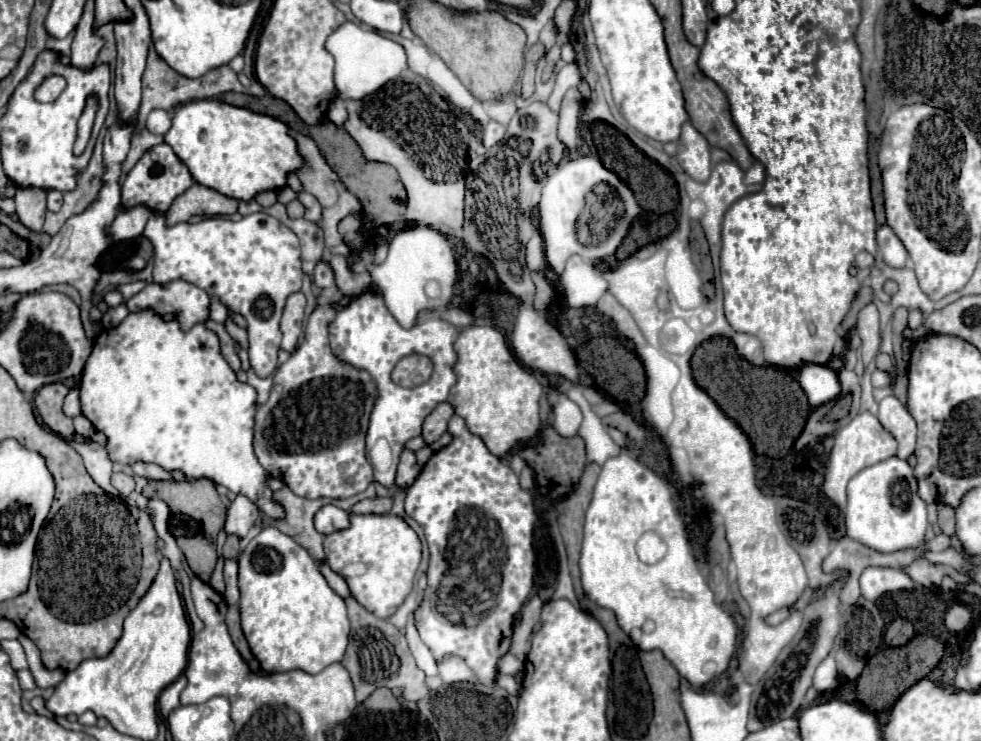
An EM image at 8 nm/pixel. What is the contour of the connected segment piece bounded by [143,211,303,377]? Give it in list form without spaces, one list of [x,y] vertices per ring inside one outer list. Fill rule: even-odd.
[[[157,211],[149,217],[143,235],[151,239],[154,247],[153,282],[169,283],[175,279],[189,281],[205,289],[209,295],[217,295],[225,307],[233,309],[235,313],[241,313],[249,323],[247,333],[249,333],[251,367],[259,377],[271,375],[277,369],[277,353],[281,343],[281,331],[279,331],[281,313],[287,297],[301,289],[301,279],[303,279],[297,235],[267,213],[253,213],[236,220],[230,216],[212,216],[205,217],[195,225],[177,223],[169,227],[165,223],[165,215],[157,215]]]

